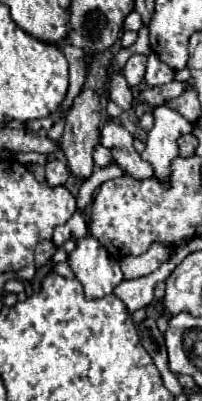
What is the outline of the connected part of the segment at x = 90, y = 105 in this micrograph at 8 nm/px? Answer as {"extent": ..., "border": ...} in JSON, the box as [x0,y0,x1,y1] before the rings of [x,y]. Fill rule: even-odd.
{"extent":[60,89,100,179],"border":[[[84,89],[66,117],[66,127],[60,139],[68,167],[74,177],[88,179],[94,169],[92,151],[100,143],[100,101],[96,91]]]}

